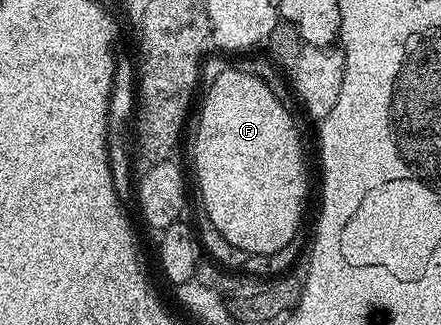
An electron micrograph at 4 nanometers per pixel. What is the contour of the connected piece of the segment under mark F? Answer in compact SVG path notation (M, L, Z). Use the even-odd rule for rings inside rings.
M235 68L232 74L223 70L212 80L199 110L199 127L195 130L195 182L203 201L202 213L236 251L245 254L277 252L301 230L303 205L307 202L307 166L303 163L299 130L283 105L284 99L274 97L261 79Z

